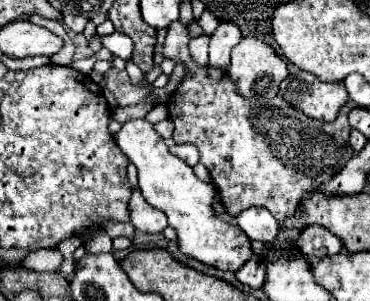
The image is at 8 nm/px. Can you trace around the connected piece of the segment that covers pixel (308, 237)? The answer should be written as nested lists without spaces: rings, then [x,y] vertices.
[[[313,224],[313,226],[307,226],[299,240],[297,240],[297,248],[303,252],[303,254],[315,254],[315,256],[327,256],[327,254],[339,254],[343,250],[343,244],[341,240],[331,234],[327,228],[319,226],[319,224]]]

